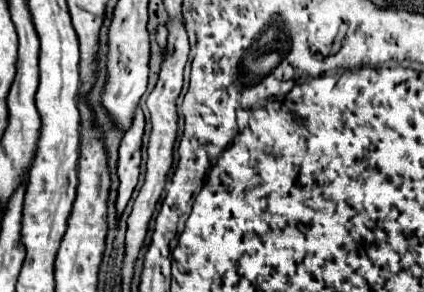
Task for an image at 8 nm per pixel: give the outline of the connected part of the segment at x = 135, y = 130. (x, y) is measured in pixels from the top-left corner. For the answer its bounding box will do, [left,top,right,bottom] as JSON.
[117,106,145,212]

